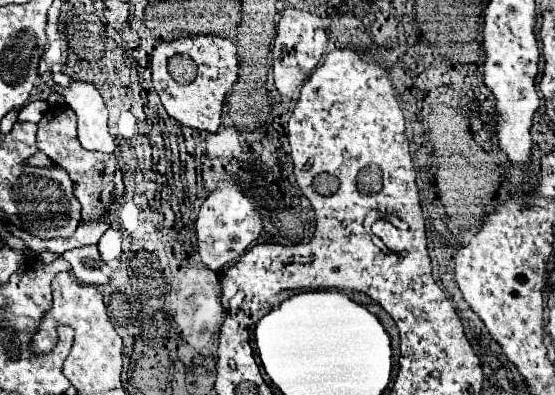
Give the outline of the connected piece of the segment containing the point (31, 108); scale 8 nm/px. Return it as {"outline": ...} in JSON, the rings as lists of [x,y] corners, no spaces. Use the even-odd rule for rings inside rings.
{"outline":[[[30,102],[26,104],[20,112],[18,112],[18,120],[28,120],[28,122],[34,122],[38,124],[42,114],[48,110],[48,104],[46,102]]]}

